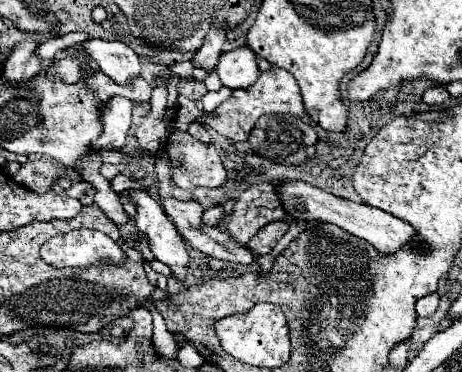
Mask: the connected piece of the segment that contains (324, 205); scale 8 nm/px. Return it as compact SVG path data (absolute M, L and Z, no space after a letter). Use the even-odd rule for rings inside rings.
M284 181L278 187L278 193L282 197L282 205L288 213L288 221L296 221L296 219L318 219L318 221L328 221L334 223L338 227L342 227L344 231L352 233L354 237L360 237L364 241L368 241L370 245L374 245L378 251L392 255L398 249L402 249L404 245L414 245L414 247L422 247L422 239L418 237L418 233L414 233L414 227L382 209L370 207L370 205L358 205L354 201L348 199L340 199L328 191L322 191L318 187L312 187L304 181Z

